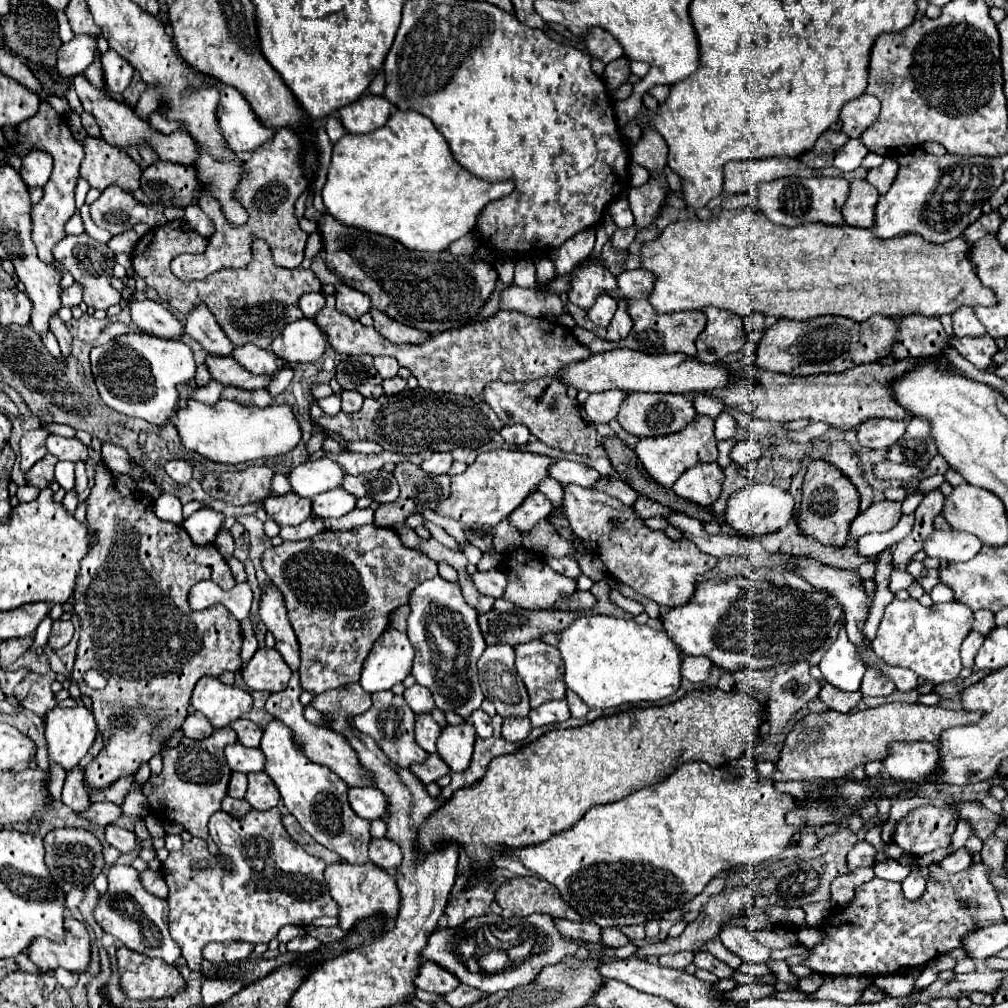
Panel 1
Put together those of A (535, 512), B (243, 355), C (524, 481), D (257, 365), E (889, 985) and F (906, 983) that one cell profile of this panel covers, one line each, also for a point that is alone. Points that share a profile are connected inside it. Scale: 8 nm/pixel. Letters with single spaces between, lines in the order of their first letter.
A
B D
C
E F

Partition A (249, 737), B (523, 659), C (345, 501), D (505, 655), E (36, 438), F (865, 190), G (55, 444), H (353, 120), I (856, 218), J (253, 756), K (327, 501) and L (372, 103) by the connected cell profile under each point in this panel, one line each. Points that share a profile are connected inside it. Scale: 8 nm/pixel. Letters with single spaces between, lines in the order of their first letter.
A
B
C K
D
E
F I
G
H L
J

